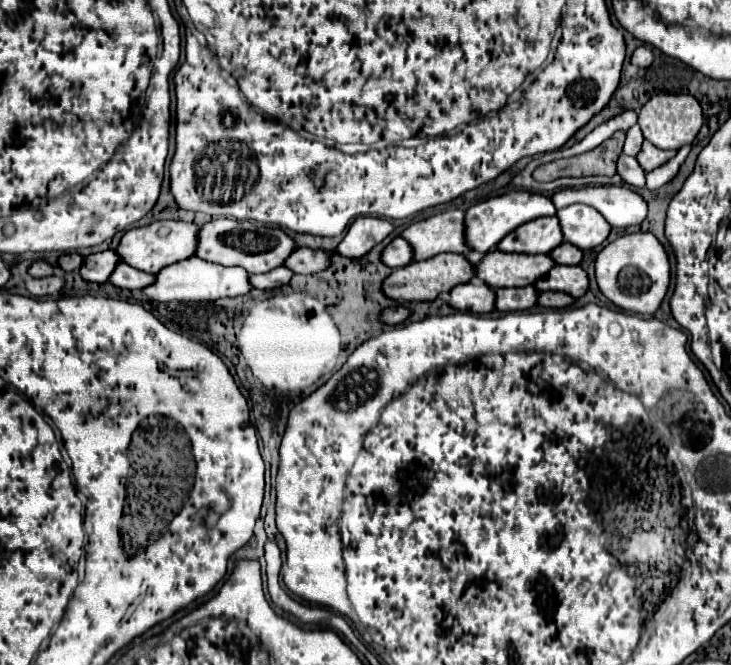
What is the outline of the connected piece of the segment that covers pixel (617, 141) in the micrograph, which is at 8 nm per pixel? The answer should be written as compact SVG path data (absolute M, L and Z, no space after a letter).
M620 130L616 132L610 140L606 140L602 146L584 152L580 156L572 158L562 158L554 160L548 164L540 164L532 178L538 182L550 182L562 176L592 176L592 174L602 174L602 176L614 176L616 174L616 160L622 152L626 132Z

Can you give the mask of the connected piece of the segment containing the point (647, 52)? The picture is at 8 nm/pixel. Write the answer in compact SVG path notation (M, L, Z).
M648 46L636 48L634 54L632 54L632 58L630 58L630 62L634 66L638 66L638 68L648 68L652 64L652 60L654 60L654 56L652 56L652 50Z

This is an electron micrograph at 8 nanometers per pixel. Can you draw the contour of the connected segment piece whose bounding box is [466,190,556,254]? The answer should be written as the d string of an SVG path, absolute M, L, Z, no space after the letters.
M514 190L506 192L494 198L488 198L472 208L466 210L466 242L470 242L470 250L478 250L478 254L486 254L496 248L496 244L514 228L518 228L522 222L530 222L534 218L542 216L554 216L556 208L548 196L526 192L526 190Z

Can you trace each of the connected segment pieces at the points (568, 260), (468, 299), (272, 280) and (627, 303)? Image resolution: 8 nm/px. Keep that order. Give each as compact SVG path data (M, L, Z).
M562 242L560 246L556 246L550 256L554 258L556 264L580 264L582 260L582 250L576 248L574 244L568 244L568 242Z
M466 282L452 288L448 304L460 312L488 314L494 310L494 298L496 294L488 286L480 282Z
M280 266L280 268L274 268L274 270L266 272L266 274L250 276L250 284L252 284L254 288L258 288L258 290L264 290L264 288L278 288L278 286L286 284L292 276L294 276L294 274L292 274L288 268Z
M650 232L624 234L604 246L594 262L600 292L618 308L634 314L652 314L658 310L670 286L670 262L664 246Z

